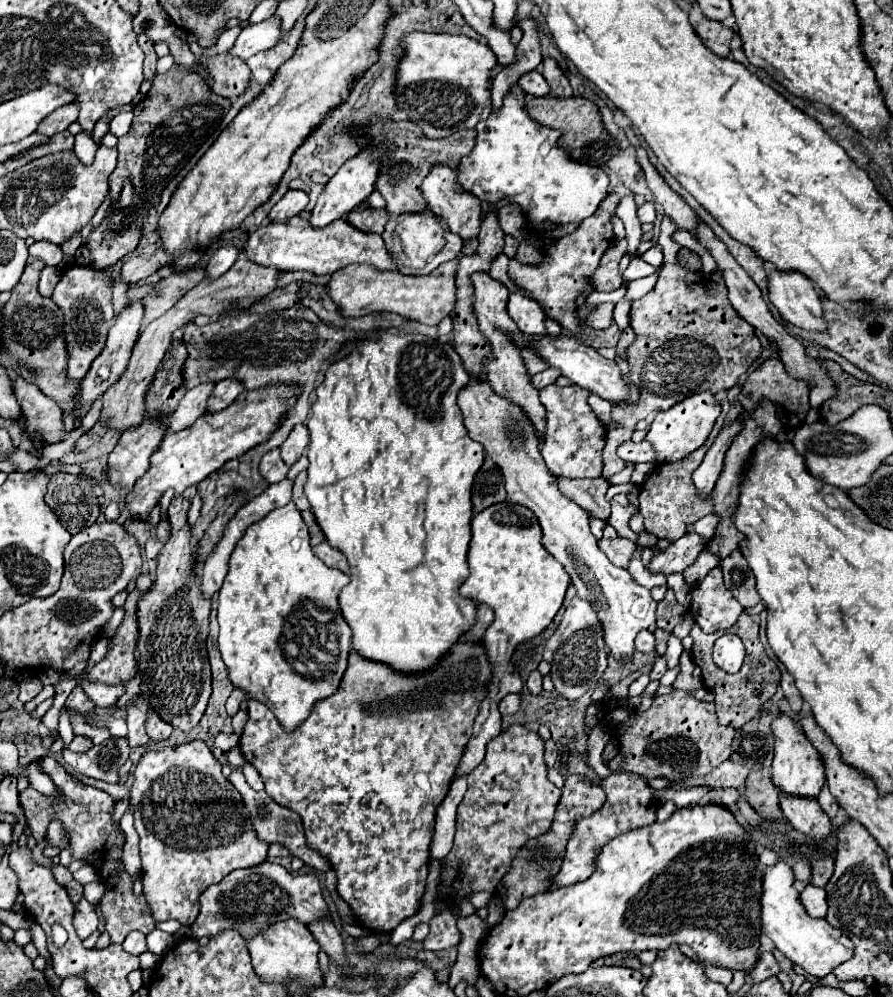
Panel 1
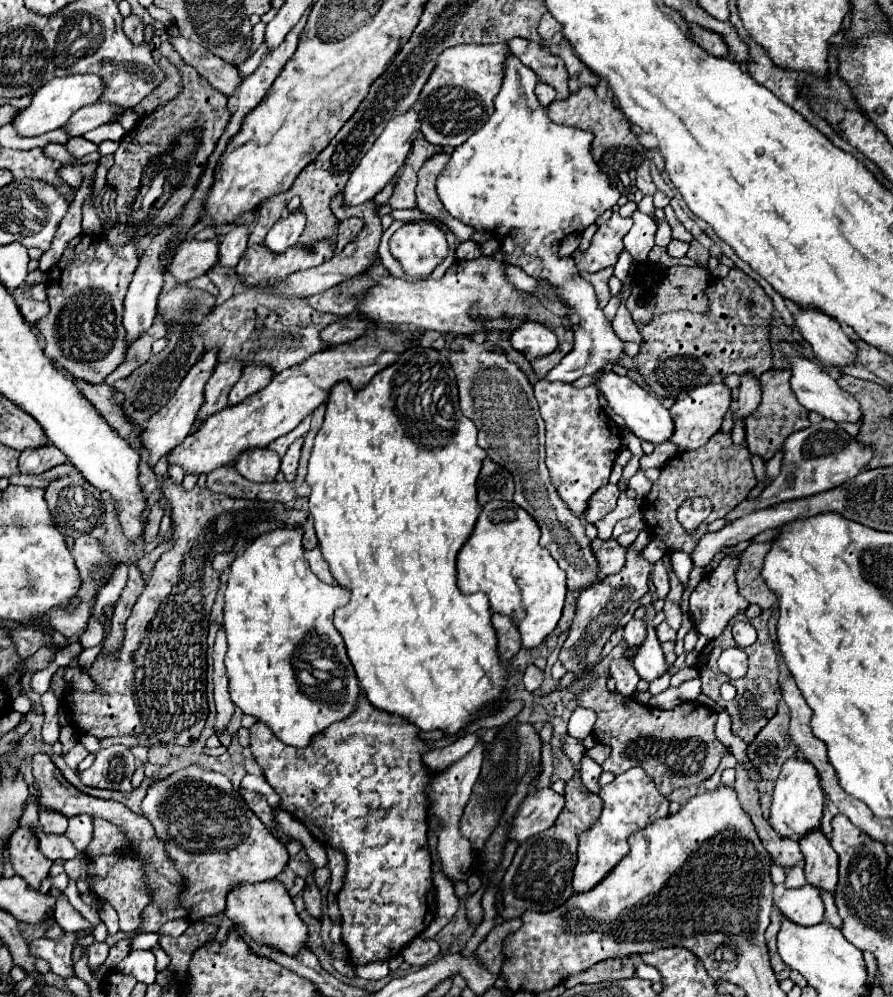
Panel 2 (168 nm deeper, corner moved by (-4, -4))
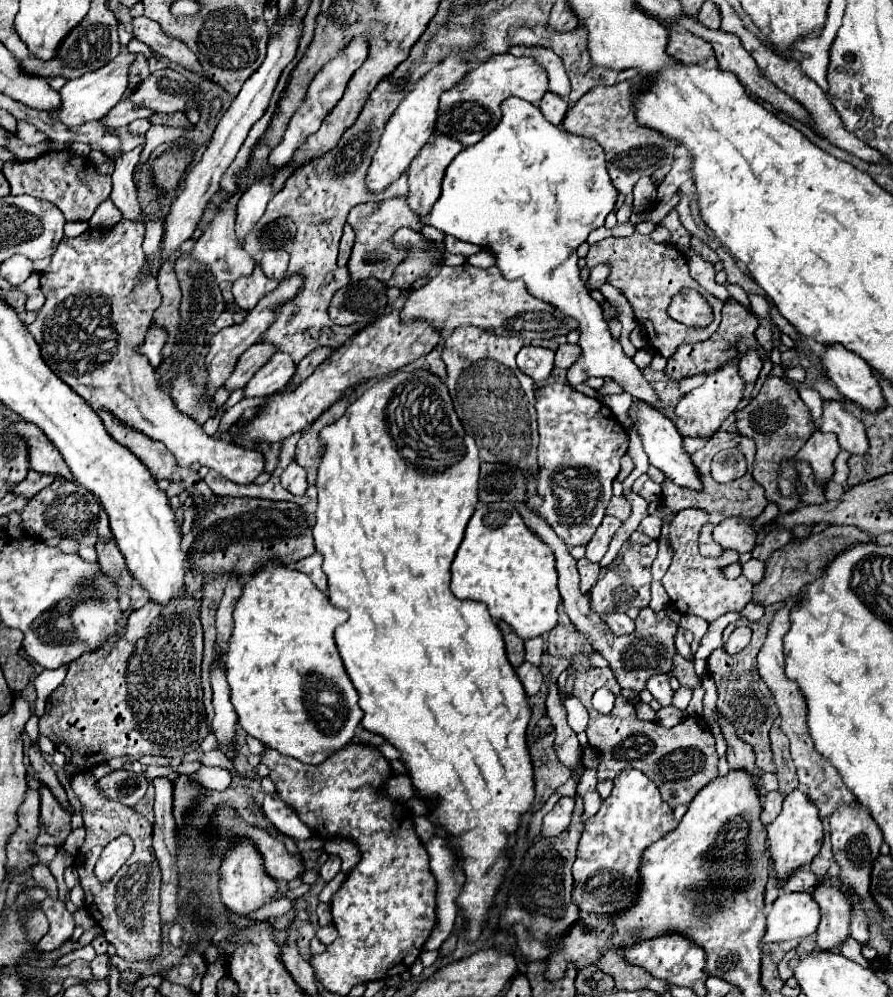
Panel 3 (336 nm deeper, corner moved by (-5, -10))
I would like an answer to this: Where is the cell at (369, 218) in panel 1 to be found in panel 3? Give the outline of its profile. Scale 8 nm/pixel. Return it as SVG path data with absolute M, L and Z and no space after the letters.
M347 224L345 230L343 230L341 246L339 246L339 260L337 260L339 266L345 266L347 264L349 254L351 254L351 248L353 248L353 242L355 242L355 234L353 234L353 228Z

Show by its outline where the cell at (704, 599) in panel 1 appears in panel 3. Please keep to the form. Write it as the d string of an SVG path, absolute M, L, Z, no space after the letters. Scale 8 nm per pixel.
M685 508L675 514L673 522L669 524L669 540L675 548L675 556L661 582L667 590L673 606L681 614L693 614L707 622L713 622L727 612L741 612L751 602L753 584L743 574L735 580L729 580L729 578L725 578L725 574L719 572L719 569L739 560L739 553L734 550L724 550L717 558L701 556L698 550L698 538L699 531L705 522L707 522L707 510Z

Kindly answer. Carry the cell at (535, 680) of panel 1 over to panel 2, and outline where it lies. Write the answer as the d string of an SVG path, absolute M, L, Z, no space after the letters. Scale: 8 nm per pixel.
M530 664L526 668L526 672L524 672L524 686L526 686L526 690L528 692L538 690L540 684L542 684L542 680L544 680L544 672L540 668L536 668L534 664Z

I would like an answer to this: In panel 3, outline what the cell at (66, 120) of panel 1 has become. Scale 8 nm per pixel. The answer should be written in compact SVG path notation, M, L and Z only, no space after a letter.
M123 98L99 122L101 122L101 126L105 126L109 130L117 130L117 128L123 128L123 126L127 126L129 122L133 122L137 118L149 118L151 114L153 114L151 110L147 110L143 106L135 106L133 102Z

